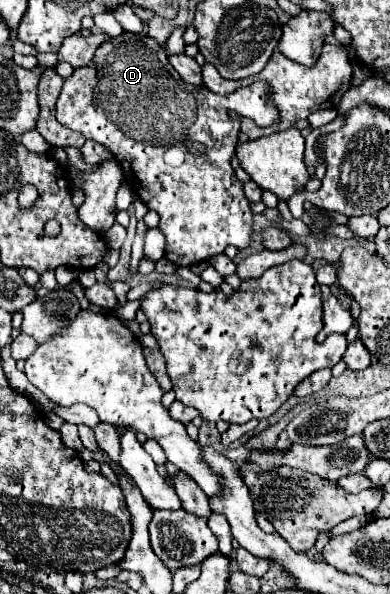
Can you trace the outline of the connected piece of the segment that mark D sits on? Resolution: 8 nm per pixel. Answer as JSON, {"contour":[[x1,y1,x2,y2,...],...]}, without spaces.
{"contour":[[123,33,113,41,103,43,91,65,79,67,65,79,63,91,57,101,57,121,73,131,105,145,123,169,125,181,137,197,153,211,159,213,159,229,165,233,165,257,175,267,189,267,197,261,207,261,223,253,231,243,237,249,247,247,253,213,251,203,243,193,243,183,235,177,231,157,237,147,239,121,223,111,221,99,207,91,207,107,201,107,203,89,185,83,173,67,169,67,165,49,147,35]]}

